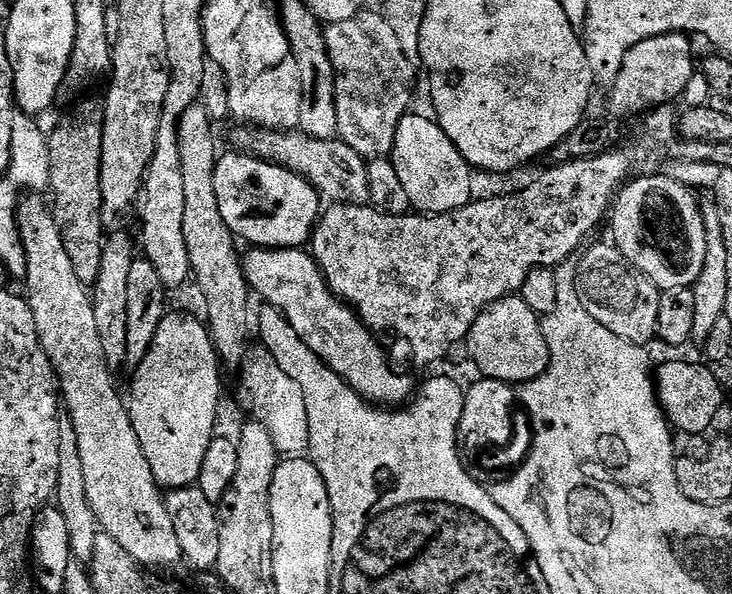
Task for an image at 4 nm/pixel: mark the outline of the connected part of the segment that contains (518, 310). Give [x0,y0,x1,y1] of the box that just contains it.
[466,294,550,386]

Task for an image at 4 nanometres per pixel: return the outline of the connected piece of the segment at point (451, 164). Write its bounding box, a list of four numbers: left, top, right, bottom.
[391,114,474,216]

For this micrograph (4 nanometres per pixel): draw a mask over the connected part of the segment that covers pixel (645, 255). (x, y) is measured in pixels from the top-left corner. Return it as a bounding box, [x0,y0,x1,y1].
[610,174,706,292]

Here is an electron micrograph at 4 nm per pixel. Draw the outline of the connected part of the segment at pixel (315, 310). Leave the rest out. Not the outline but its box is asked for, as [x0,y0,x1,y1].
[242,248,414,406]

